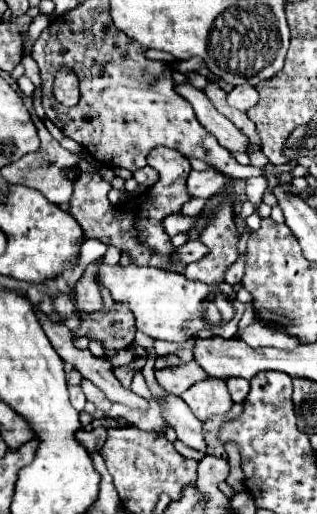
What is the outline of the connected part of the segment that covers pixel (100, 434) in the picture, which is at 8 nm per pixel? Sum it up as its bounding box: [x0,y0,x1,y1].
[76,428,107,452]

